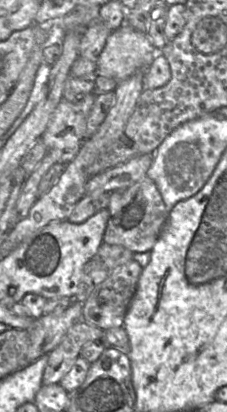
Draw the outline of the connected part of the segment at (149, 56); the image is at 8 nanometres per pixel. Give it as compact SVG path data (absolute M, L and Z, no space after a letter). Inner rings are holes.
M125 23L111 32L96 59L96 74L113 78L117 83L144 70L157 54L146 33Z

